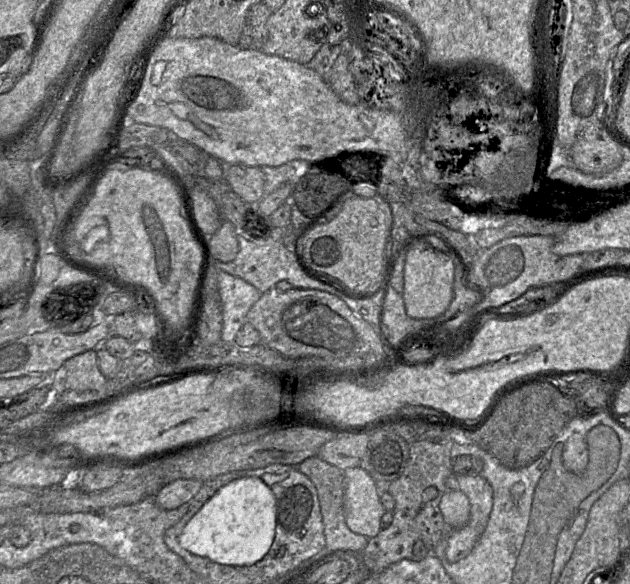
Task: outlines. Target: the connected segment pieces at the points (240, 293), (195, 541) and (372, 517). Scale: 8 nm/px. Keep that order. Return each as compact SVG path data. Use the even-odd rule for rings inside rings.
M224 271L218 273L218 290L222 310L222 342L233 342L237 332L247 322L247 313L252 305L261 297L261 292L245 280Z
M243 477L221 487L187 522L179 544L190 553L229 566L247 566L268 553L275 538L276 507L271 488L258 477Z
M352 467L344 471L344 514L348 528L368 539L381 531L381 518L386 512L378 495L378 484L361 467Z

